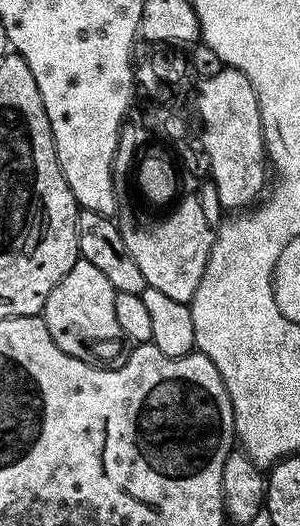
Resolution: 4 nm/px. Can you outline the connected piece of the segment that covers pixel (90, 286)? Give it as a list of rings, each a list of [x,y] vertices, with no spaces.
[[[82,257],[75,262],[73,269],[53,285],[53,293],[49,293],[41,312],[49,337],[57,341],[57,349],[69,353],[69,357],[96,365],[111,365],[122,360],[125,340],[113,306],[115,292],[115,287],[109,285],[101,269],[89,265],[89,261]]]

